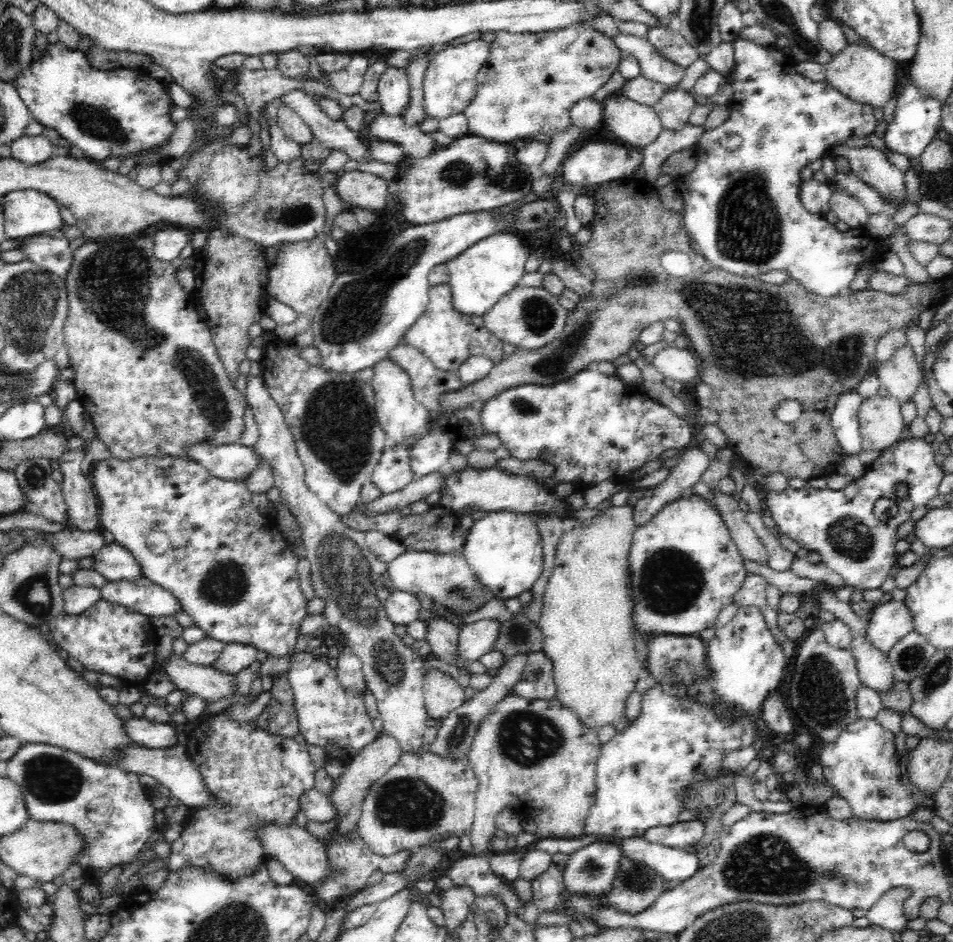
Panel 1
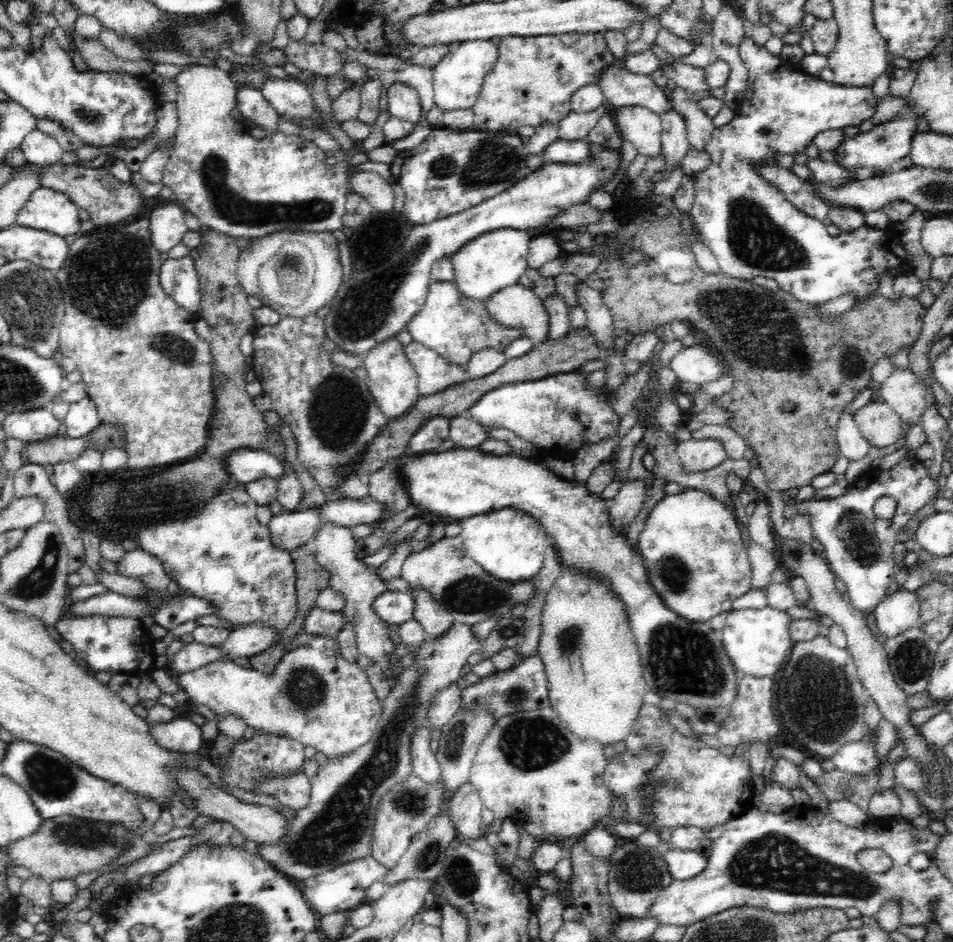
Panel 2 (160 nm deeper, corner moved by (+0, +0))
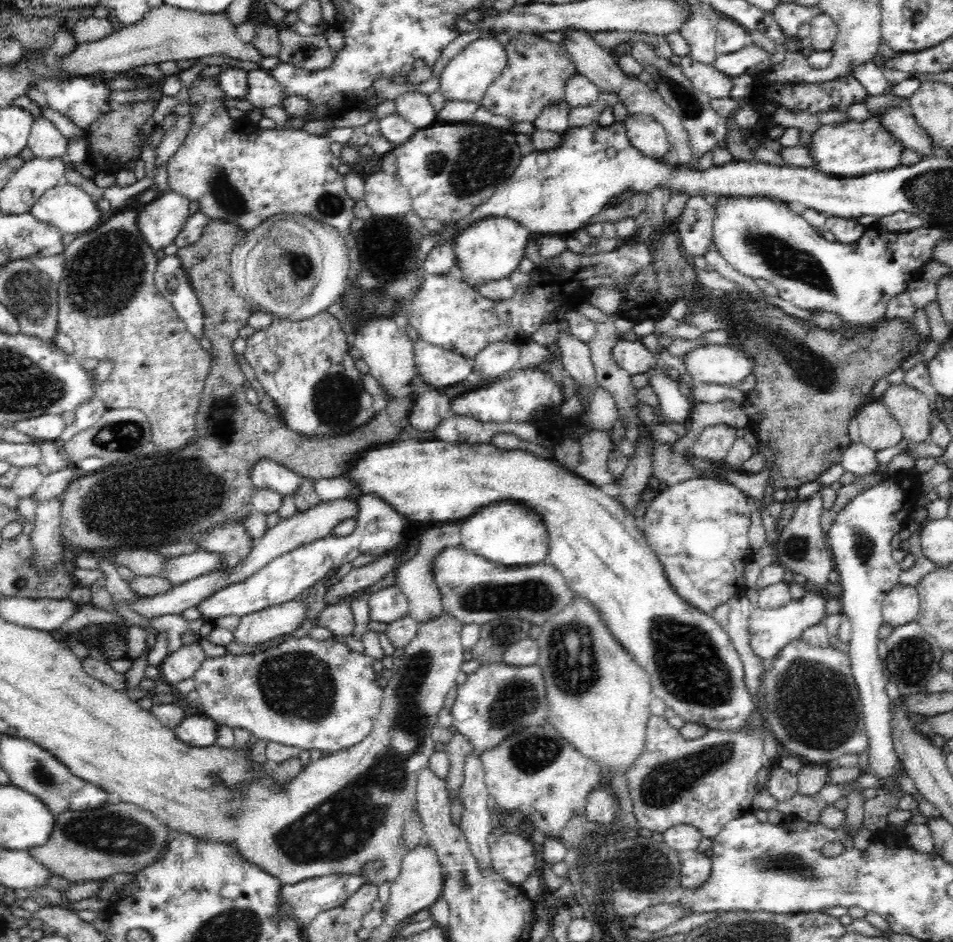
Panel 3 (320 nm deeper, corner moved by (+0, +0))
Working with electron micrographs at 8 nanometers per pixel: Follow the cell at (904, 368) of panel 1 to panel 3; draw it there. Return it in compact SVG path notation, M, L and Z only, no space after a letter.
M903 382L890 384L880 400L898 419L907 444L922 444L930 439L931 409L926 394Z

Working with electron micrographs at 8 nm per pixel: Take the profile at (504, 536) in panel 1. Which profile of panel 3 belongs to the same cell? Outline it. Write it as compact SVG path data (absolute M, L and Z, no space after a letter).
M511 500L495 502L458 523L465 550L495 564L508 567L540 564L549 552L549 534L540 515L526 505Z

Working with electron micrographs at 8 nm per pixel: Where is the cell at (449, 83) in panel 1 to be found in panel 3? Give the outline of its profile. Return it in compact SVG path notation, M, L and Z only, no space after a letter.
M481 36L469 41L468 45L448 63L440 74L442 95L448 102L470 102L480 104L487 89L503 74L508 63L508 53L504 44L494 39L494 36Z

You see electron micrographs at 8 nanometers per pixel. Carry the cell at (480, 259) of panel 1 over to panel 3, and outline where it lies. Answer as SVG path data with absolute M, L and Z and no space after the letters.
M488 217L466 226L453 240L457 266L462 271L464 282L475 288L480 283L508 278L519 267L522 258L526 257L526 245L534 238L530 234L519 222L506 217Z

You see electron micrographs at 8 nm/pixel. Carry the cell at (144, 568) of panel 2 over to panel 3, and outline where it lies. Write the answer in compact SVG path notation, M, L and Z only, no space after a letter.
M198 551L193 554L184 554L169 558L165 570L158 576L168 580L174 587L198 576L218 571L221 568L221 562L223 558L219 554L210 552Z

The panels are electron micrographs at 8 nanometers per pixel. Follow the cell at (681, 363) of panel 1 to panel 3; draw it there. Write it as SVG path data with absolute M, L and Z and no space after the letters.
M716 344L694 348L683 357L683 364L696 383L710 382L736 388L752 374L754 359L733 344Z

